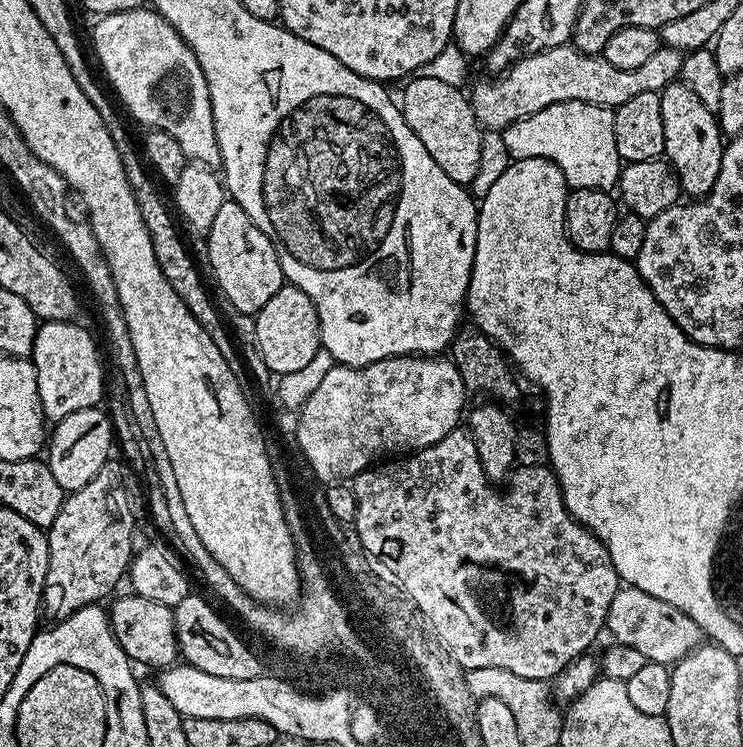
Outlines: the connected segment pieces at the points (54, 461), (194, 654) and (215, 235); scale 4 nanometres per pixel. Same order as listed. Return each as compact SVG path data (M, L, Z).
M97 406L78 410L66 418L55 421L50 439L46 444L46 463L50 474L54 474L54 482L62 486L65 493L71 494L82 490L86 482L90 482L99 474L104 465L109 463L114 448L114 431L112 419L103 407Z
M189 594L174 609L176 642L183 659L193 668L218 678L254 678L261 675L260 660L236 637L236 632L196 594Z
M225 199L224 205L218 210L214 218L214 226L206 233L208 240L208 264L216 275L216 284L224 291L224 296L240 312L255 314L278 294L278 290L286 283L284 271L278 262L276 247L270 242L258 226L238 206L236 201Z

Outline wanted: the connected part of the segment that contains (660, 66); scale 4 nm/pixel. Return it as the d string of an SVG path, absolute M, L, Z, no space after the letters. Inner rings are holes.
M563 44L538 54L530 54L517 64L511 64L505 72L495 77L496 81L484 80L470 91L472 109L481 129L503 130L522 118L534 115L546 106L558 102L586 102L603 108L616 109L622 102L630 102L638 94L661 92L667 84L677 83L684 68L685 53L676 48L661 47L638 70L618 70L610 66L603 55L579 52L574 46Z

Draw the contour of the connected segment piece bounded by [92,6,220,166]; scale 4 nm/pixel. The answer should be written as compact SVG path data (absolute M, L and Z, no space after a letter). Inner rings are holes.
M145 6L134 10L112 12L95 21L96 29L92 32L92 44L96 47L96 56L116 91L115 99L128 107L128 112L148 130L170 134L182 146L182 154L189 161L205 166L216 166L220 163L218 138L214 132L214 114L210 102L210 90L206 74L190 46L166 22L160 13Z

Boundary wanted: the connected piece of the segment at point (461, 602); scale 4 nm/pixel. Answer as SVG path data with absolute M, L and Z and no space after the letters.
M457 426L450 434L446 434L446 438L430 446L389 460L392 460L389 464L380 462L367 468L351 481L352 493L356 495L354 521L356 533L362 546L377 565L385 573L392 572L391 579L415 604L416 609L428 619L428 624L436 632L436 637L443 642L446 651L459 662L461 668L467 670L478 667L501 667L502 670L510 670L511 673L521 675L522 678L548 682L559 676L561 670L571 660L585 655L591 649L588 647L599 638L600 632L602 636L605 631L610 602L614 602L614 594L620 591L622 581L620 575L614 570L614 562L610 562L610 554L604 541L599 540L588 528L583 528L566 508L556 473L548 464L517 467L507 477L508 489L500 493L496 489L499 487L483 470L478 450L475 449L474 438L468 430L460 426Z

